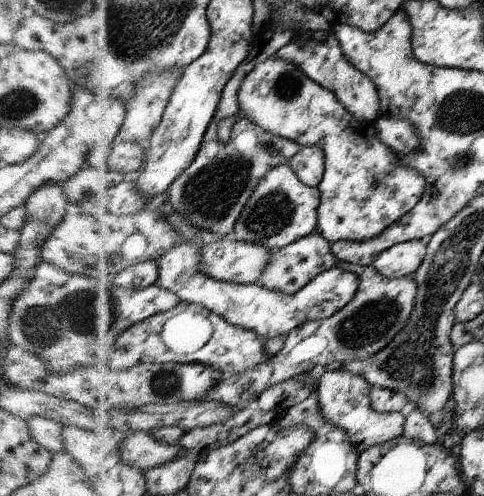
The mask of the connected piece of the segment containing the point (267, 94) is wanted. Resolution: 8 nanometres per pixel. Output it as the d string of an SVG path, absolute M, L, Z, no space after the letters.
M271 57L250 73L239 93L241 112L245 119L255 121L265 131L297 141L303 147L321 147L325 151L326 176L320 185L323 193L319 209L319 225L322 234L332 243L337 241L367 241L381 231L386 231L391 223L396 223L420 203L425 193L425 178L420 171L399 165L399 156L377 137L376 122L361 120L354 109L341 103L337 93L317 83L299 65Z

